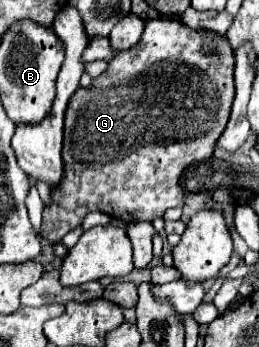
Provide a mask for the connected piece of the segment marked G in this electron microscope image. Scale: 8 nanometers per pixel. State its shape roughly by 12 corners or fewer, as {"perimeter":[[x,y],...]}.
{"perimeter":[[149,19],[65,111],[39,235],[181,207],[235,97],[215,31]]}

